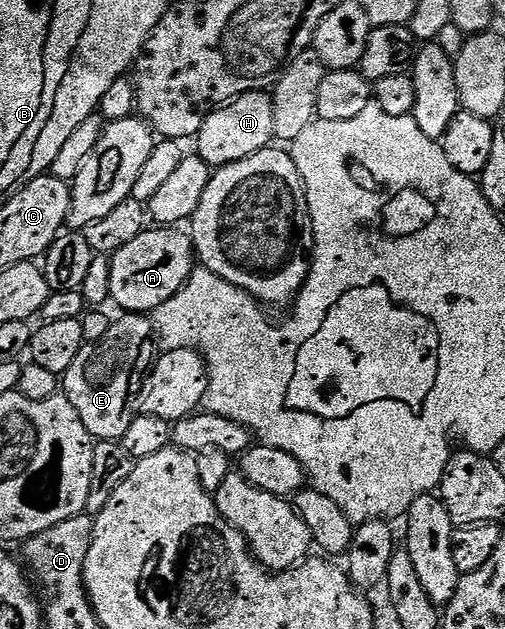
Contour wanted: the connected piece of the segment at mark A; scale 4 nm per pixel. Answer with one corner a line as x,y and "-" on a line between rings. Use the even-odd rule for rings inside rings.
150,226
145,232
140,233
128,246
124,246
119,252
113,253
110,261
112,266
112,278
110,279
110,300
122,307
126,314
150,314
153,308
169,305
172,297
186,285
186,279
196,267
196,253
189,235
186,236
174,226

